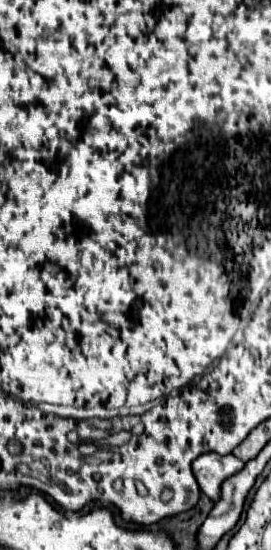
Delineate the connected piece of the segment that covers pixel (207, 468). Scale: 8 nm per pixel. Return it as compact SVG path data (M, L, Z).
M206 452L202 456L198 456L192 464L194 468L194 476L200 484L200 490L212 498L218 500L220 498L220 486L226 478L234 476L236 472L240 472L244 468L244 462L238 460L236 456L228 454L228 456L220 456L214 452Z

